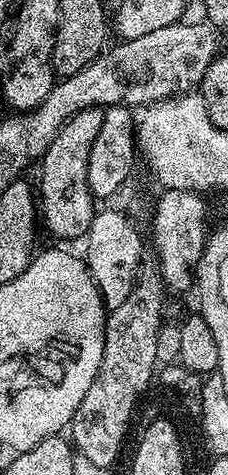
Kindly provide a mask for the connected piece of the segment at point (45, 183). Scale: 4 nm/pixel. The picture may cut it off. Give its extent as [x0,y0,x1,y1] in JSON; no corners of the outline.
[37,109,103,241]

